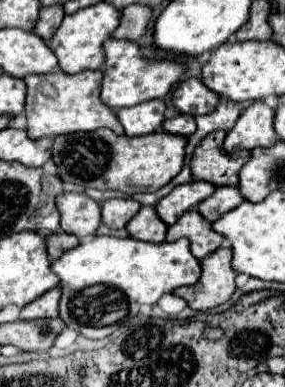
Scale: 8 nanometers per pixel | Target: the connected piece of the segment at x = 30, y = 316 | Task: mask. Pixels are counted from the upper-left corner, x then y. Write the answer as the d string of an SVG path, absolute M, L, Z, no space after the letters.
M48 290L42 294L42 298L36 298L30 302L30 306L24 306L20 310L20 320L38 320L38 318L56 318L58 316L58 300L60 300L60 290Z

